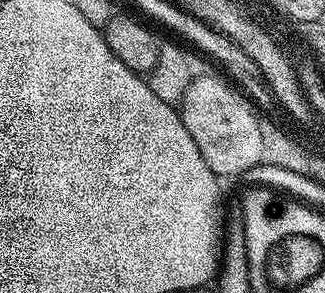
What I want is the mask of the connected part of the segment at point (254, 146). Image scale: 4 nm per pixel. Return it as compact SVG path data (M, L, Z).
M195 75L181 98L180 115L214 175L240 178L246 170L263 163L268 141L262 137L255 105L229 79L221 78Z

